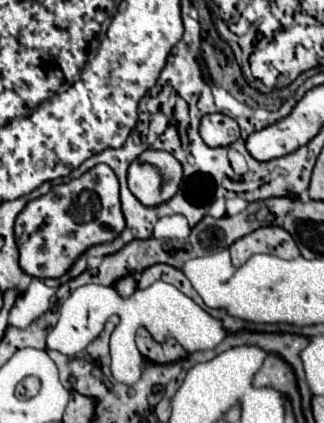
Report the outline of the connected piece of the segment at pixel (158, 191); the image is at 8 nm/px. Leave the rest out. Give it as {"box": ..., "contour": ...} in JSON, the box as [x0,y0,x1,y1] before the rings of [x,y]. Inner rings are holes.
{"box":[128,149,182,207],"contour":[[[146,149],[128,167],[128,187],[146,207],[168,201],[180,185],[182,165],[168,151]]]}

